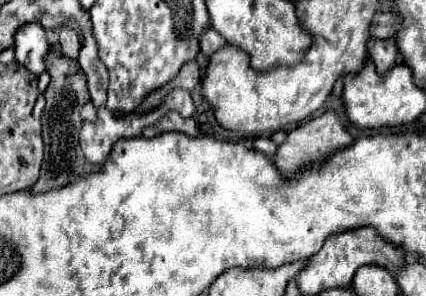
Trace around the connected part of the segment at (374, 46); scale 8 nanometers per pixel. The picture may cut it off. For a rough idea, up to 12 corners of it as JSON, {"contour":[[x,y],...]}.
{"contour":[[368,40],[368,56],[378,72],[396,64],[394,40]]}

